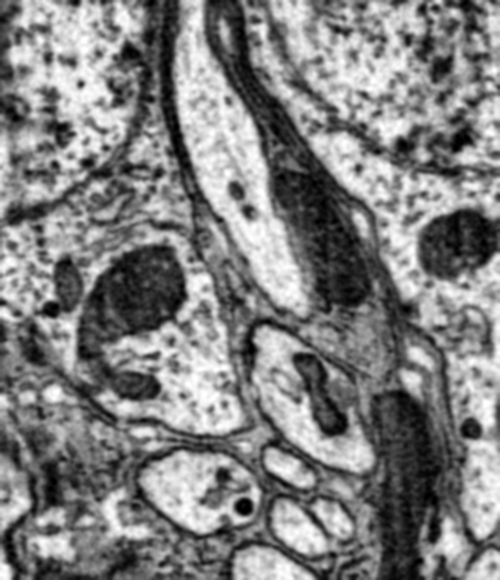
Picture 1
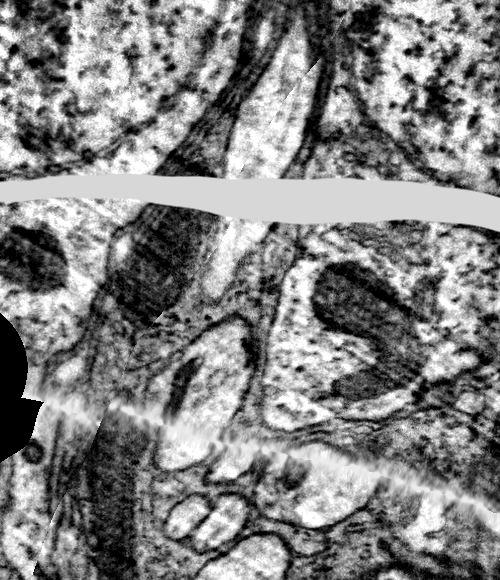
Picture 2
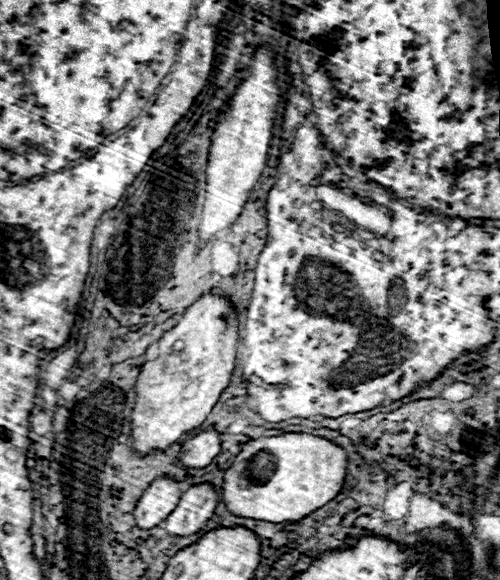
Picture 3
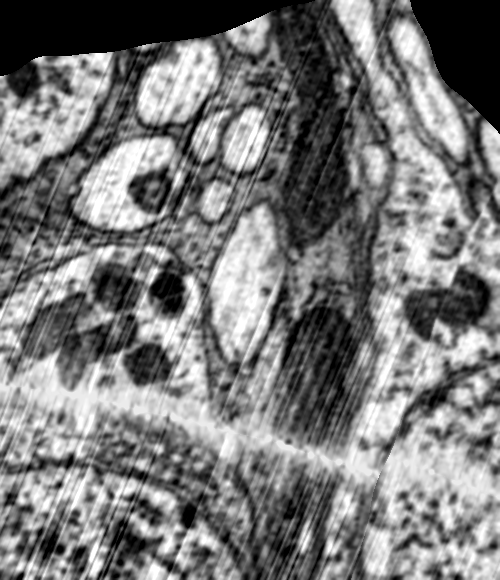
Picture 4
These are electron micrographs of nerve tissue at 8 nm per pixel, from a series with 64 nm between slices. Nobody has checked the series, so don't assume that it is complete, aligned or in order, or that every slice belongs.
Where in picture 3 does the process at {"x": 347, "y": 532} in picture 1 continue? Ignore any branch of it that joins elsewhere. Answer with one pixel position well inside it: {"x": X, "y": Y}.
{"x": 163, "y": 496}

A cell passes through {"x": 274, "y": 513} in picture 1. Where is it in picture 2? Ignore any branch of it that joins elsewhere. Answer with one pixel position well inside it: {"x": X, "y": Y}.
{"x": 231, "y": 514}

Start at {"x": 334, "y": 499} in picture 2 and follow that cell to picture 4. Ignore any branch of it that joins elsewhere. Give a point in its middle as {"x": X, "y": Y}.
{"x": 135, "y": 182}

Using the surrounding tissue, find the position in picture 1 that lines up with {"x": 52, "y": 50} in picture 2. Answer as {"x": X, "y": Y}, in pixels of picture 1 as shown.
{"x": 434, "y": 58}

